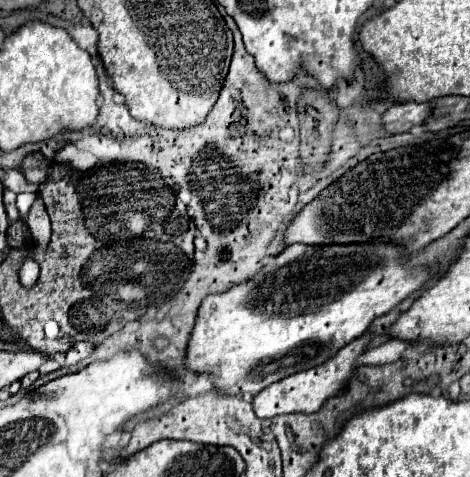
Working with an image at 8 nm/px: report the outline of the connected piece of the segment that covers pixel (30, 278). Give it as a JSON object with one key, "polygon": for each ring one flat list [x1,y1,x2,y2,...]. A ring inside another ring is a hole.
{"polygon":[[24,260,22,262,22,270,20,270,20,282,24,286,34,286,36,278,38,278,38,264,34,264,32,260]]}

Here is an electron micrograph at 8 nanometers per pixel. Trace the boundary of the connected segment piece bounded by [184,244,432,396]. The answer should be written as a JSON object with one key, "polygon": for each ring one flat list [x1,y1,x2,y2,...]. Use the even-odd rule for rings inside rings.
{"polygon":[[370,244,288,246,252,280,246,280,228,292,210,294,202,300,188,340,184,366,196,374,210,374,216,380,216,390,220,394,256,396,272,382,324,364,344,344,362,336,374,318,398,306,430,278,430,268,406,268,406,260,402,248,394,244,376,244,376,248,370,248]]}

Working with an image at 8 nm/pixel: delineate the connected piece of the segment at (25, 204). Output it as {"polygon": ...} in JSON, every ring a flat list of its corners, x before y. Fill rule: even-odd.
{"polygon":[[18,194,18,200,16,200,16,208,18,208,18,212,20,212,20,216,26,216,28,214,28,210,30,210,30,206,32,206,32,202,34,202,34,194]]}

